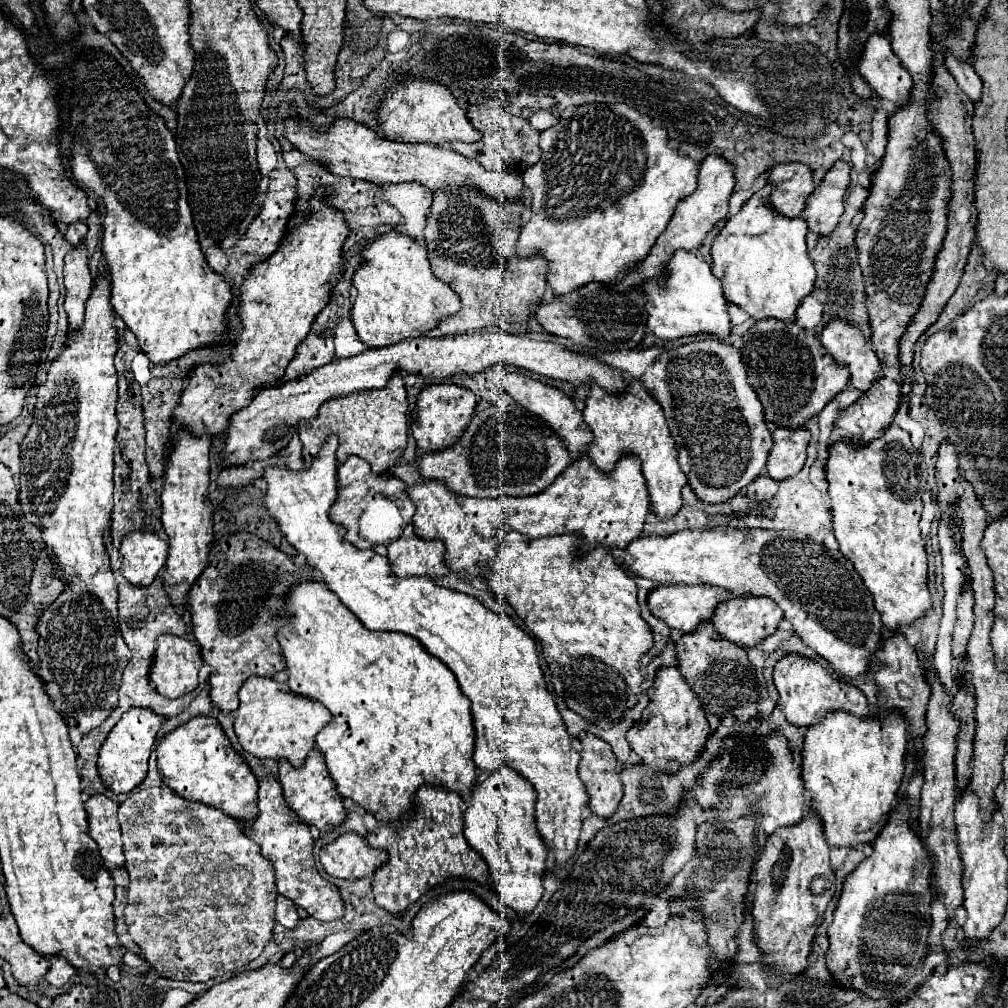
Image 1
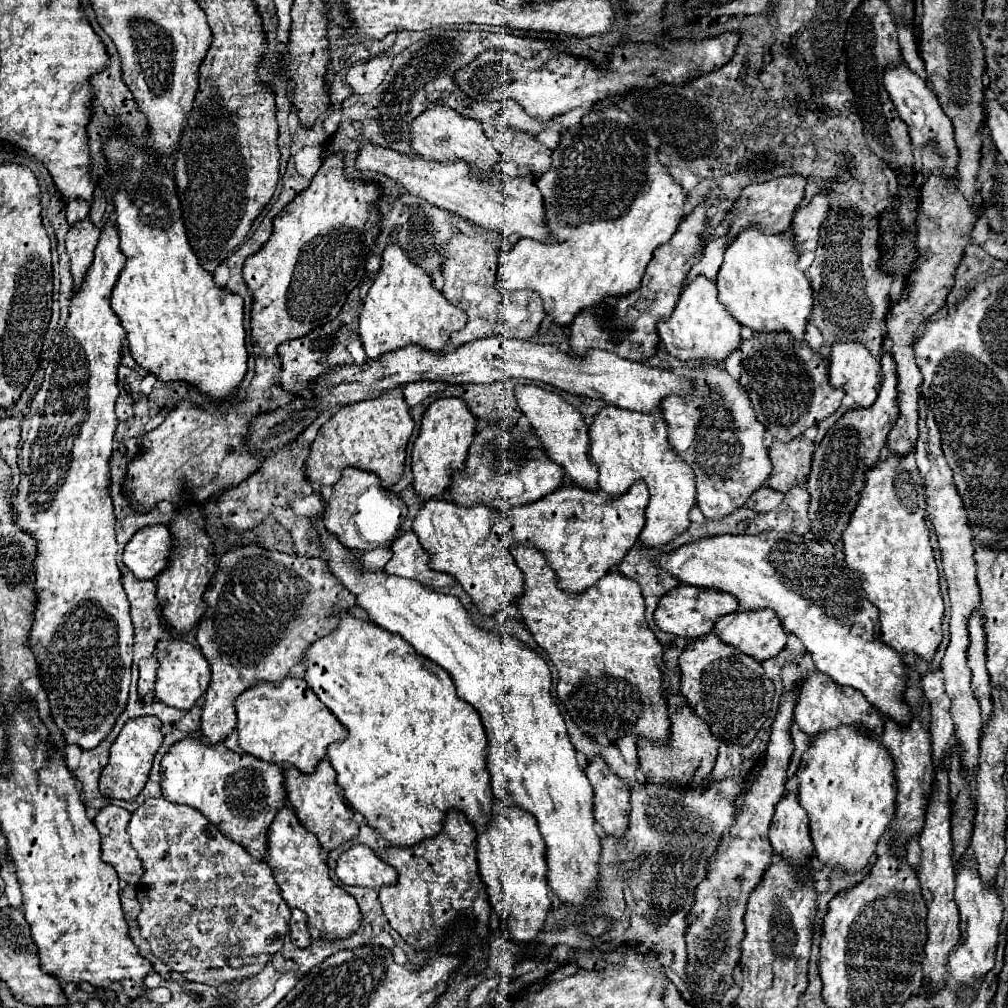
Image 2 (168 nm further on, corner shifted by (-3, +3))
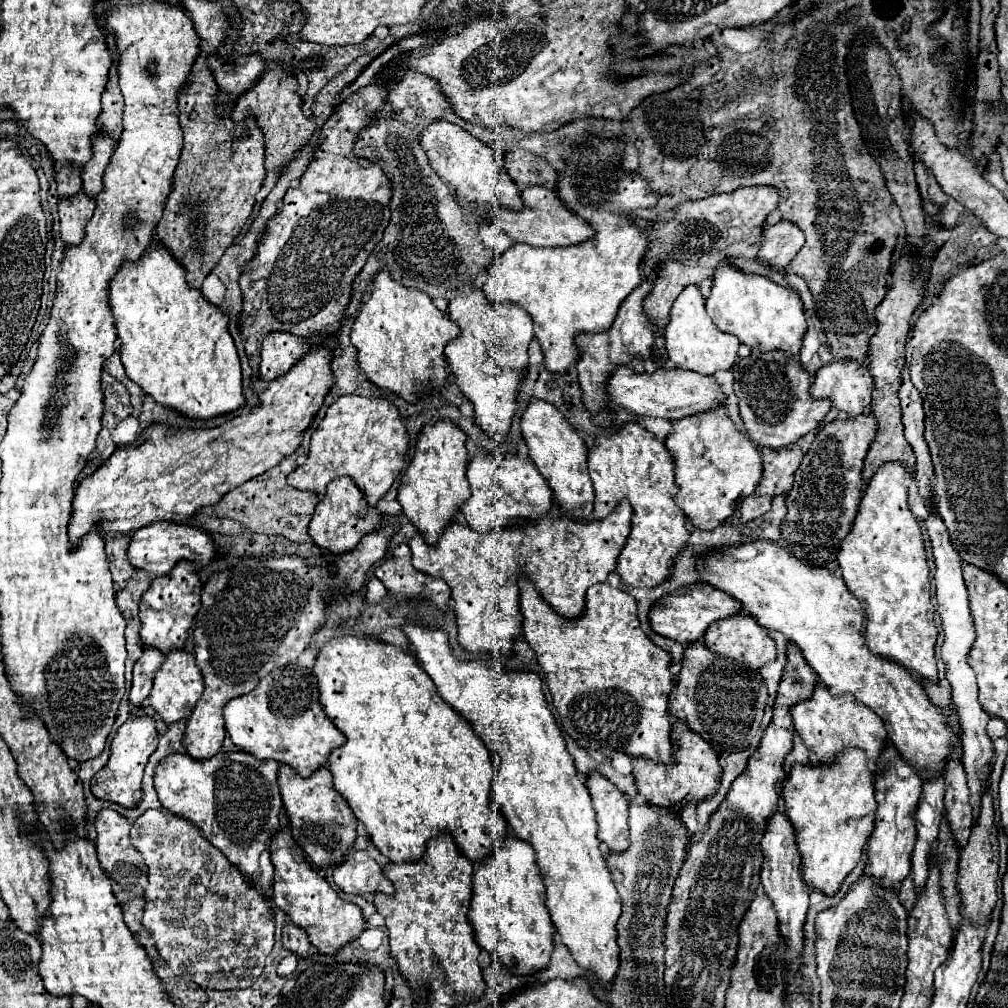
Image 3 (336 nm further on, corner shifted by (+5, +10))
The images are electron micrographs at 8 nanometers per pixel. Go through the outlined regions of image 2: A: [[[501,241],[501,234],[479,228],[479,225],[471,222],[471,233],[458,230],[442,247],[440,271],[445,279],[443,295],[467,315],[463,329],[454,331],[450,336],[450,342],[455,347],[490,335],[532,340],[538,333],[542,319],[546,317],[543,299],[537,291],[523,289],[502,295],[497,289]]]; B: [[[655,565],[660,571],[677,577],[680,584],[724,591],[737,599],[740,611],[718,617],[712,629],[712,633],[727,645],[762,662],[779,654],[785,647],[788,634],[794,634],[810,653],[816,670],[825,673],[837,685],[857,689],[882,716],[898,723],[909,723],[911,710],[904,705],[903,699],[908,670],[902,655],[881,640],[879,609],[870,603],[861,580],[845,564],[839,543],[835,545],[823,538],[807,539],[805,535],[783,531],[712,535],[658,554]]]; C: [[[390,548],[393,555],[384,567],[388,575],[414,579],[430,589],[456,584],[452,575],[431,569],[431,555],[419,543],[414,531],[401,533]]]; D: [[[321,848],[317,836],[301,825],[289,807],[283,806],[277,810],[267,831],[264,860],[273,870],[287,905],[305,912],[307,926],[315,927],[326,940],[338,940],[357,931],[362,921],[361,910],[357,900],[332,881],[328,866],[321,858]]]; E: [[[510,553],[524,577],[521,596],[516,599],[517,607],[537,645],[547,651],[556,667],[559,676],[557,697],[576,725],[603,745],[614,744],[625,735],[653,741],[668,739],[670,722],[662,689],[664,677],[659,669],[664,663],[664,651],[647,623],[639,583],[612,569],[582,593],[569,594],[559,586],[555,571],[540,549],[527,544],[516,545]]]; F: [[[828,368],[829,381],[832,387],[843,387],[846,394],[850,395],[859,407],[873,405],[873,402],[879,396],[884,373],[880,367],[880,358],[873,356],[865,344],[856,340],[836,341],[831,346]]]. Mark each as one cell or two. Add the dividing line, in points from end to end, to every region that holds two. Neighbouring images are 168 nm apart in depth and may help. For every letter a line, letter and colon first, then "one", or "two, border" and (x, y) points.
A: one
B: two, border (740, 610), (770, 608), (788, 633)
C: one
D: one
E: one
F: one

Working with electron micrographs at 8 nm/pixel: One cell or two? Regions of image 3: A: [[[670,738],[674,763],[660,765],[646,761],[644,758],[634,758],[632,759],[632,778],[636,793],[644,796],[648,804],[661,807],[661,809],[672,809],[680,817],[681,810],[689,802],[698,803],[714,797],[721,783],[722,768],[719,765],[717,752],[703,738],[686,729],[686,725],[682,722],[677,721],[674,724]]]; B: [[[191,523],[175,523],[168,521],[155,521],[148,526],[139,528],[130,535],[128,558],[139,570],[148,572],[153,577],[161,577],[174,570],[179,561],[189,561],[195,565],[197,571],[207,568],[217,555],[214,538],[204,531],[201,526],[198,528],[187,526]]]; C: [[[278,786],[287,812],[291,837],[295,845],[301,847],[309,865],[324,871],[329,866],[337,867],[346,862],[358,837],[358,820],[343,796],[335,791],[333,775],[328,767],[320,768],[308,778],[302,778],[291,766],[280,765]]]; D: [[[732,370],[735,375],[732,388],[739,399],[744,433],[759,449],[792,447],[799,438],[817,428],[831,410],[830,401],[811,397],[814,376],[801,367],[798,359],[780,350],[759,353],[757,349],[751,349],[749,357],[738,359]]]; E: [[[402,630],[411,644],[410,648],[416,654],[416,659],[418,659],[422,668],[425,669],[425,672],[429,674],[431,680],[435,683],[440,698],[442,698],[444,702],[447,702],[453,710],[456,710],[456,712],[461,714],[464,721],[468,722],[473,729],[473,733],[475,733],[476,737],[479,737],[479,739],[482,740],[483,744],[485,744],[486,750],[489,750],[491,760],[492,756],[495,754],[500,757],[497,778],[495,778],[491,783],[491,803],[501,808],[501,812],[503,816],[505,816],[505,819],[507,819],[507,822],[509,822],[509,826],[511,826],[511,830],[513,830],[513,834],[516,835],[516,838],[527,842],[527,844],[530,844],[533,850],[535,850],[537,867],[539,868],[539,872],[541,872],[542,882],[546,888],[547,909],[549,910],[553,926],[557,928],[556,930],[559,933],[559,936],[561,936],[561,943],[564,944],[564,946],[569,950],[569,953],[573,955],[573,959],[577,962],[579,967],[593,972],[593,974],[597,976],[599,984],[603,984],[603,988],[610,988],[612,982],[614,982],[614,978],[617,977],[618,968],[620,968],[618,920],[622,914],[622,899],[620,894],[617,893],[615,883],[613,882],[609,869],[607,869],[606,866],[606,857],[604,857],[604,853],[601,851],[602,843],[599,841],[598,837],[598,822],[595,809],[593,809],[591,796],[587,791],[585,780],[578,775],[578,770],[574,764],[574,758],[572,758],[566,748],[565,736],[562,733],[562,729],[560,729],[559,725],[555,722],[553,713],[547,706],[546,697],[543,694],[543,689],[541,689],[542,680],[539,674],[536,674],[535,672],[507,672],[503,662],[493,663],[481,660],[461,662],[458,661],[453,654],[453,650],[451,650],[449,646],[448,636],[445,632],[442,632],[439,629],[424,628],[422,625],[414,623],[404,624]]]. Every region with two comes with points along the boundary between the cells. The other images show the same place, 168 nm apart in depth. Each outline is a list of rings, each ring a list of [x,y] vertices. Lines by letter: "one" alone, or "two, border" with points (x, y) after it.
A: one
B: one
C: one
D: one
E: one

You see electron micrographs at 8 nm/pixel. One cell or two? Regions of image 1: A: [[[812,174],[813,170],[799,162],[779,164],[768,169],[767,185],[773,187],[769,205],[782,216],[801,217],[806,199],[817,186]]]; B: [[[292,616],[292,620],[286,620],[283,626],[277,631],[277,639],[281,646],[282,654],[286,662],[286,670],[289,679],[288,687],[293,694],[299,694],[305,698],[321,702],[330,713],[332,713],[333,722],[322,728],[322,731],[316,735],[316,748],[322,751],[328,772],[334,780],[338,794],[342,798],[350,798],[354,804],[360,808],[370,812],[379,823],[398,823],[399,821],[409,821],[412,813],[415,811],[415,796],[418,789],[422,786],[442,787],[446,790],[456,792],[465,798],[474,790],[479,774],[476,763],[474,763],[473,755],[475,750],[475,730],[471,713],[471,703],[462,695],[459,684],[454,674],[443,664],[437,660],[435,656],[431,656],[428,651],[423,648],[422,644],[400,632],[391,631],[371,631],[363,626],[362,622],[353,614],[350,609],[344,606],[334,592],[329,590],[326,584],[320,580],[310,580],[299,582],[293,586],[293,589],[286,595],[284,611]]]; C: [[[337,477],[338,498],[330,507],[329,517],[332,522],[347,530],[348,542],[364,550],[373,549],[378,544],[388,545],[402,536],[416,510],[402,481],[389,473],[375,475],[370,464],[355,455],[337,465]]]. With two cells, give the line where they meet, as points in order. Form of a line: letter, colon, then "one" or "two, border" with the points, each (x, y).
A: one
B: one
C: one

